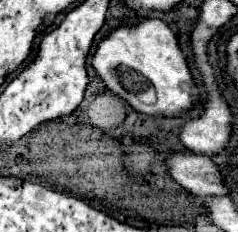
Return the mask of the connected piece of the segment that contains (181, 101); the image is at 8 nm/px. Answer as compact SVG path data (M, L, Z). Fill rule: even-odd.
M140 18L136 24L116 26L98 42L90 64L106 90L126 100L138 112L178 116L198 102L198 88L194 86L186 56L174 32L160 18Z

